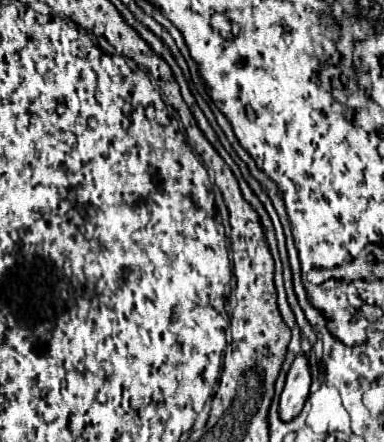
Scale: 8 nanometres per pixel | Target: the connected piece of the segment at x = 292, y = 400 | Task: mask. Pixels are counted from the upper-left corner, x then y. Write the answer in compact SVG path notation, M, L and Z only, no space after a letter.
M299 352L291 364L291 370L287 374L287 382L281 394L281 402L279 402L283 422L289 422L303 410L303 404L309 396L309 386L311 386L309 360L305 352Z

